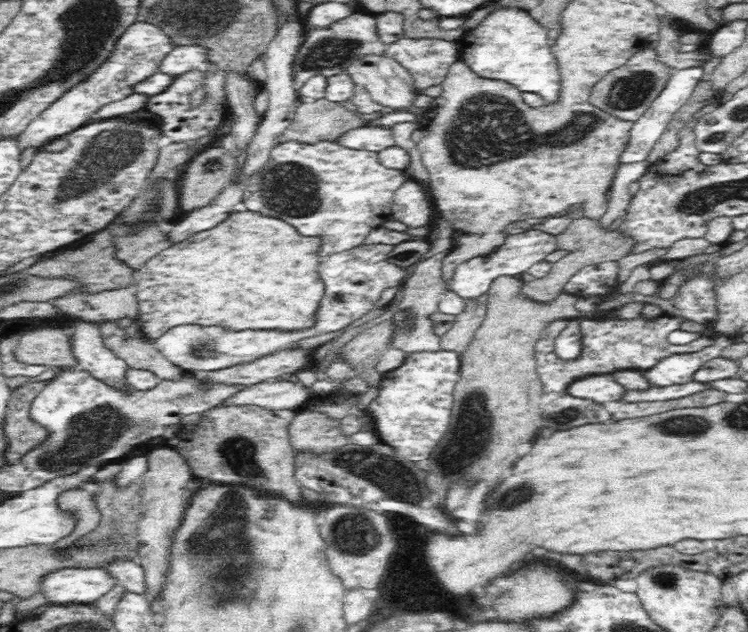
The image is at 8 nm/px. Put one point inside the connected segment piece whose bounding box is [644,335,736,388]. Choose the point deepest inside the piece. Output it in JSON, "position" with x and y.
{"position":[677,370]}

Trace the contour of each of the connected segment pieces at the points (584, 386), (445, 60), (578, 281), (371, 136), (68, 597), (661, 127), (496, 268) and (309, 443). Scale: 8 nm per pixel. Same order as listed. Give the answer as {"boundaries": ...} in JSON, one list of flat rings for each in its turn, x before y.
{"boundaries":[[[600,374,600,376,588,376,584,380,576,380,568,386,570,396,576,398,588,398,594,402,610,402,618,400,624,394,622,386,616,386,610,380,610,374]],[[407,36,385,45,383,54,398,61,415,76,415,87,420,92,440,84,447,68,460,57,457,42,412,40]],[[614,260,581,268,564,284,561,294,605,302,619,292,621,268,620,261]],[[364,125,344,132,335,141,340,146,352,150,374,150,374,152,382,152,382,150,394,146,394,140,393,132,390,129]],[[60,569,45,580,42,590,48,603,94,604,118,586,118,578,109,569]],[[705,67,687,68,684,70,670,70,666,86,659,92,659,96,652,101,650,108,638,119,632,122,628,130,628,138,624,142,624,150,618,156,618,164,632,164,650,160,651,150,661,137,661,134,668,128,669,122,678,109,691,98,693,90,700,80,707,74]],[[535,228,524,231,524,234,508,236,502,248,498,247,486,256,479,256,477,259,462,263,449,282,448,290,468,302,468,300,478,300,482,296,487,296,492,280,497,276,521,276,524,272,528,272,536,279,542,278,550,272,553,265,544,258,556,249,558,249,557,236]],[[298,409,298,416,291,424,290,438,295,450,314,452,332,452,352,442,350,435,343,434,340,419,308,409]]]}

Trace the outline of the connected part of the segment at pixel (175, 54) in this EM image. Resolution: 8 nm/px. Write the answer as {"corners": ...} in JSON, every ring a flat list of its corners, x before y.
{"corners":[[186,45,182,48,173,48,158,64,158,71,171,77,180,76,191,70,202,68,205,60,202,59,202,48]]}

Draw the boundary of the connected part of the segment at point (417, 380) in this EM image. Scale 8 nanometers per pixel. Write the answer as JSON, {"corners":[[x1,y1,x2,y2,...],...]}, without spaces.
{"corners":[[445,350,415,351,406,356,402,366,383,373,382,380,377,384,378,396,374,398,366,409,371,420,373,432,380,442,390,445,398,456,410,462,428,462,438,443,450,428,451,410,453,406,452,392,458,380,459,356,454,352]]}

